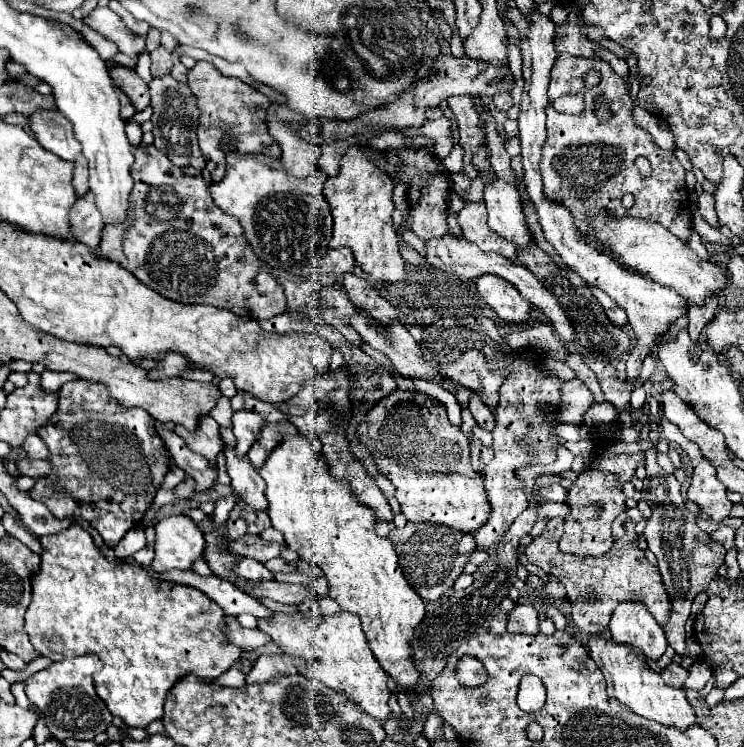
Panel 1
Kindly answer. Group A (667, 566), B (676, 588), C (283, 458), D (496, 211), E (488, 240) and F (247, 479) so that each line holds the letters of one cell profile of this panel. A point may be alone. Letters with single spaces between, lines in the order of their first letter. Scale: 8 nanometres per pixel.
A B
C
D
E
F

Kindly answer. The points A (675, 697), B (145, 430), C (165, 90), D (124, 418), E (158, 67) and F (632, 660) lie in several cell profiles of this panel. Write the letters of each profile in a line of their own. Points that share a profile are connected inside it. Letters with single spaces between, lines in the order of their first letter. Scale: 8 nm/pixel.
A F
B D
C
E

